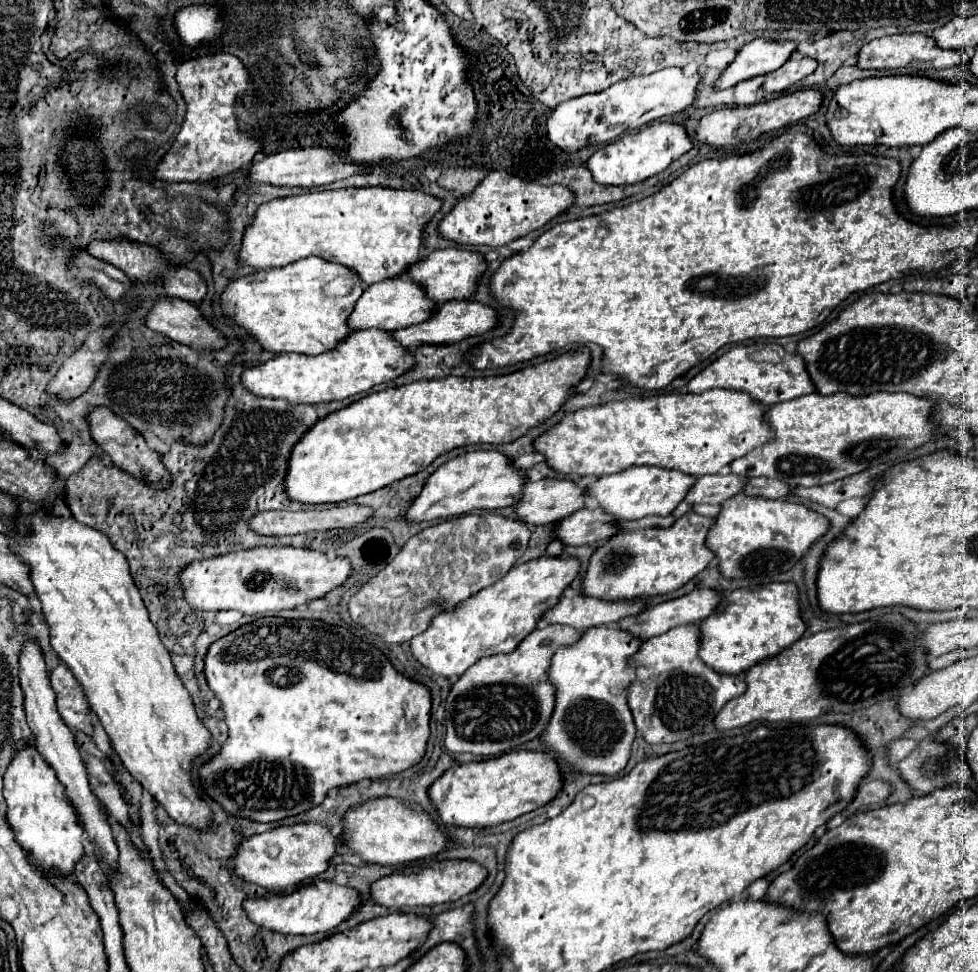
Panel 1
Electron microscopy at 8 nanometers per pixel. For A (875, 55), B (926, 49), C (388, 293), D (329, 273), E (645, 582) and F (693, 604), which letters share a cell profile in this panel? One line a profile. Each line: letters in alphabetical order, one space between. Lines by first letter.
A B
C
D
E
F

